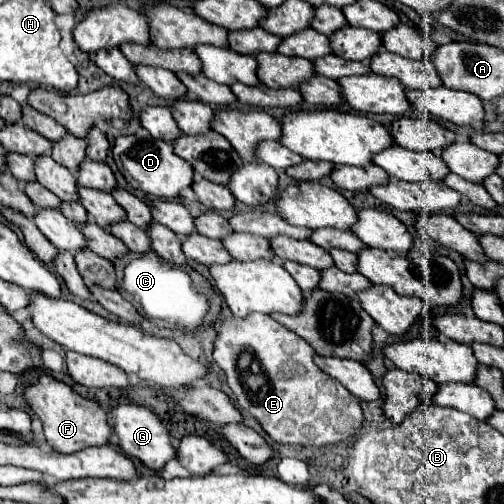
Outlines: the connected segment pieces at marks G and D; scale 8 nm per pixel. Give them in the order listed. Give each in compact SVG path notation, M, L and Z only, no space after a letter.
M116 404L110 408L110 416L112 416L112 432L118 438L118 446L128 456L142 460L152 470L164 468L164 464L170 458L174 458L174 446L172 446L172 440L170 440L166 426L148 408L138 406L138 404Z
M120 136L114 142L112 156L114 156L120 172L124 174L126 182L136 190L142 190L142 192L158 196L158 198L174 200L174 198L180 198L180 192L184 188L192 188L194 168L188 162L184 162L180 156L176 156L172 146L162 142L162 140Z

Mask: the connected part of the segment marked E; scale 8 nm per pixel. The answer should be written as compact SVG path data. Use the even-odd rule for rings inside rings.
M264 314L224 320L214 342L214 360L224 370L238 406L252 414L276 444L338 444L352 438L364 422L360 400L346 386L322 372L314 356L316 350L304 338L288 332L272 316ZM242 354L250 354L252 360L248 366Z

